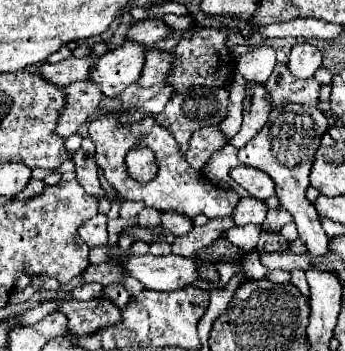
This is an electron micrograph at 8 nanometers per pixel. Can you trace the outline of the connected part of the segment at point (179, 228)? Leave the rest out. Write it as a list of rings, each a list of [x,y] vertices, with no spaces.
[[[162,213],[162,227],[172,231],[174,235],[186,235],[192,231],[194,221],[186,215],[178,215],[178,213]]]

